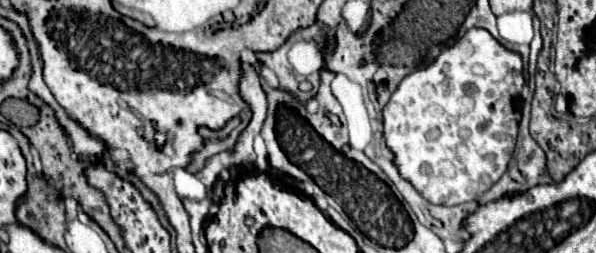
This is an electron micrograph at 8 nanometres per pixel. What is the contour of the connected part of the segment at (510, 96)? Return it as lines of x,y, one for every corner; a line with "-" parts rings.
471,28
469,32
465,32
465,36
457,38
455,44
443,48
439,52
439,56
429,62
423,68
413,70
409,76
405,76
399,86
395,88
395,92
391,94
389,102
383,108
383,136
387,142
387,148
393,152
393,162
401,174
403,180
407,180
429,204
443,204
443,206
457,206
463,202
471,202
477,196
481,196
483,192
487,192
505,172
517,142
517,130
519,130
519,120
521,120
521,90
523,90
525,78
523,78
523,58
519,52
513,52
509,48
505,48
503,44
499,44
487,30
483,28

